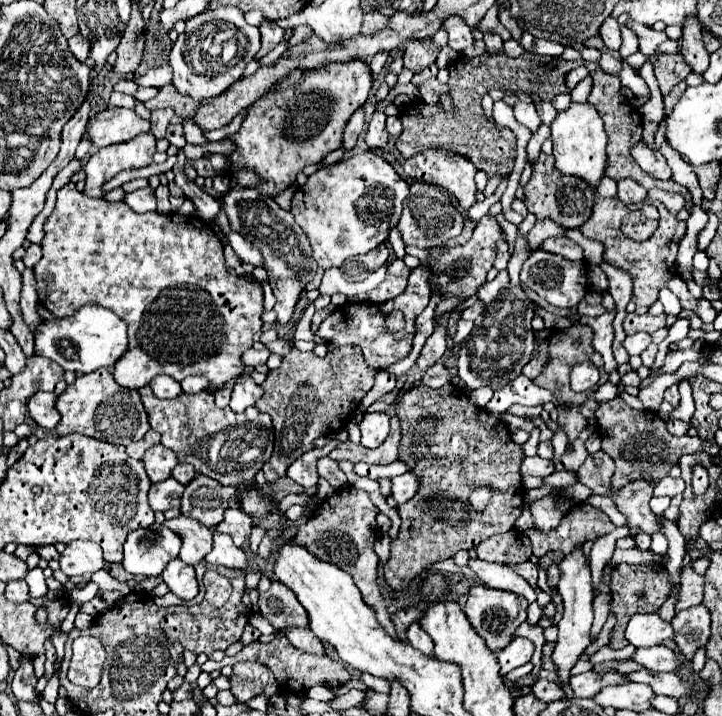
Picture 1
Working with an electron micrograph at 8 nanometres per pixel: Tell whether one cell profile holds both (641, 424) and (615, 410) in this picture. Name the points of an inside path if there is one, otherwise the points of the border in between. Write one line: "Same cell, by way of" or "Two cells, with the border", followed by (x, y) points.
Same cell, by way of (626, 417)

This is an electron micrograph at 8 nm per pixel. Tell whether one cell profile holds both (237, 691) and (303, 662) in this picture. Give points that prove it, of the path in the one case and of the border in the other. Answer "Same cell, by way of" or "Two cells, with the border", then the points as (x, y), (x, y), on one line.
Two cells, with the border (232, 665), (238, 661), (263, 663), (274, 673), (275, 678), (278, 680), (279, 688), (283, 690)

